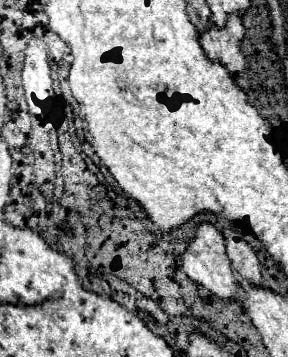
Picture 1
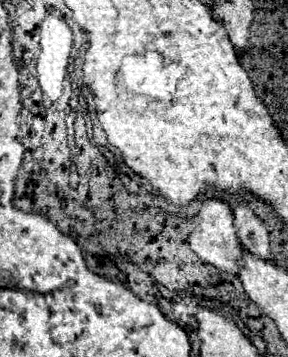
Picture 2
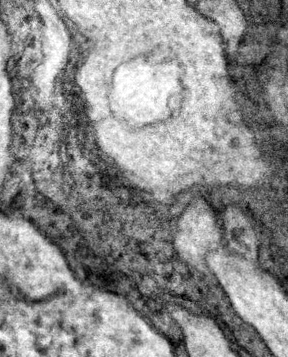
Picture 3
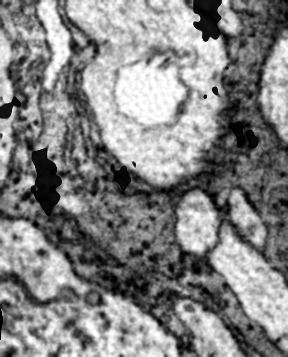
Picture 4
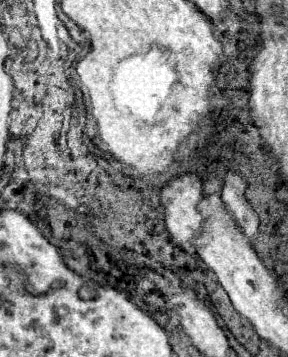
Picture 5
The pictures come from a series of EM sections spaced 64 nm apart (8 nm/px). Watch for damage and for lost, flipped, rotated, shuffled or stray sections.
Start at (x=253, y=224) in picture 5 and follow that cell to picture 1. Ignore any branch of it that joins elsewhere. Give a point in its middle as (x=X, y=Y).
(x=242, y=254)

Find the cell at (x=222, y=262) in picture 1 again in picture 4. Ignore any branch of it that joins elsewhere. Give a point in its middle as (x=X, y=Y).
(x=197, y=220)

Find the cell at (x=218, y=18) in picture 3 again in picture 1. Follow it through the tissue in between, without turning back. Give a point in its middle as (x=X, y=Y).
(x=221, y=43)

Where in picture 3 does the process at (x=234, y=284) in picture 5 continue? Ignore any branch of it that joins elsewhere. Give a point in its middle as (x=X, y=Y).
(x=256, y=298)

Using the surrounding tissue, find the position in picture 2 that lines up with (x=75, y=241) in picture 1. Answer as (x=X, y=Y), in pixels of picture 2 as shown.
(x=88, y=231)

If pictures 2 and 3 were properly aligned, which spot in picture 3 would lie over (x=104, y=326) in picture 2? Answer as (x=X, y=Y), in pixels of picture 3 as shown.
(x=91, y=337)

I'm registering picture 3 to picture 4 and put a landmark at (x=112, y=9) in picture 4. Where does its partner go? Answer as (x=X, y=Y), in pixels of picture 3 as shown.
(x=112, y=6)

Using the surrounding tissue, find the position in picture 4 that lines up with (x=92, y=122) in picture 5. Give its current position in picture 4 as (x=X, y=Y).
(x=98, y=127)

